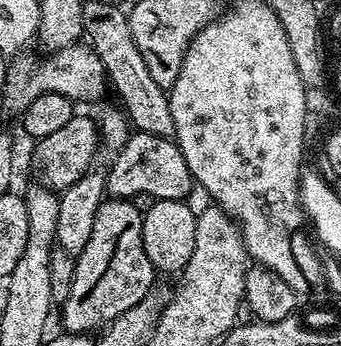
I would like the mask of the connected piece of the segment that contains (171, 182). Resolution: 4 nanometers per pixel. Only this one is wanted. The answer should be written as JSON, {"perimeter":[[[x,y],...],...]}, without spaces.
{"perimeter":[[[135,131],[128,134],[125,145],[114,156],[111,168],[106,168],[108,196],[117,199],[132,200],[137,193],[149,193],[157,199],[188,198],[193,180],[189,173],[189,165],[185,165],[185,157],[181,153],[179,144],[174,138],[157,137],[153,133]]]}

